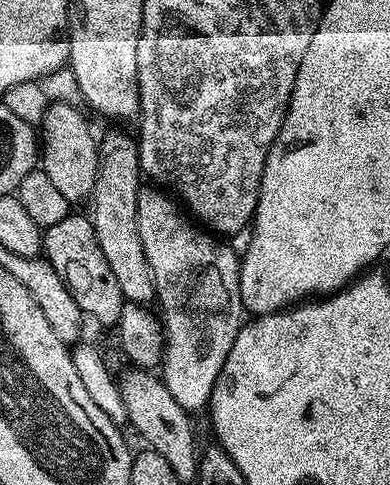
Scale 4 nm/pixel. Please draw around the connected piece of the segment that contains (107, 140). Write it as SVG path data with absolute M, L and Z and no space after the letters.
M107 132L98 145L97 182L89 197L89 215L97 234L97 246L101 246L101 254L105 254L105 262L109 262L121 286L124 301L150 305L156 299L155 276L149 258L145 258L145 246L137 226L137 198L141 187L139 145L136 137L127 132Z

